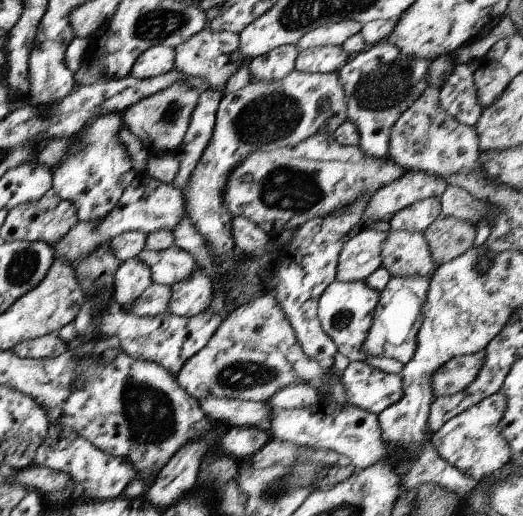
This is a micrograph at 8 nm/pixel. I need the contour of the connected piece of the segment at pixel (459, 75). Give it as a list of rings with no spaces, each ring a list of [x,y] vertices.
[[[474,63],[455,65],[439,92],[442,109],[447,115],[470,127],[476,125],[483,112],[477,98],[474,70]]]

